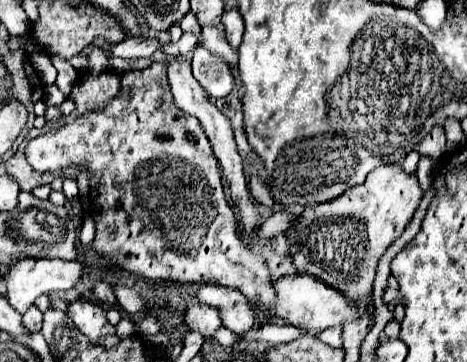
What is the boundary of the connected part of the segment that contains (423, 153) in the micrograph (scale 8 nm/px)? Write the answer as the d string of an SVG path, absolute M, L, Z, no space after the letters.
M436 125L426 137L424 141L416 147L416 151L420 153L420 157L430 157L430 159L440 159L446 153L446 139L444 139L444 129L440 125Z

